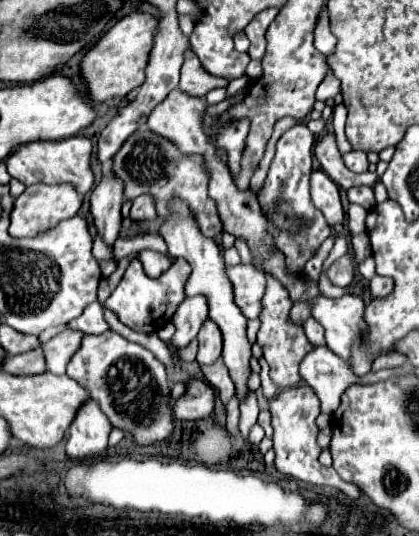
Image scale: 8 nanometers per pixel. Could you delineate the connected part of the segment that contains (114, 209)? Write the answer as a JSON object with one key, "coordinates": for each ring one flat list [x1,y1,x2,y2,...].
{"coordinates":[[106,170,102,174,100,184,90,194,90,214,94,218,98,234,110,246,120,234,122,200,124,200,124,182,118,176,114,176,112,170]]}

